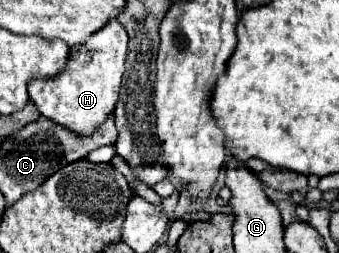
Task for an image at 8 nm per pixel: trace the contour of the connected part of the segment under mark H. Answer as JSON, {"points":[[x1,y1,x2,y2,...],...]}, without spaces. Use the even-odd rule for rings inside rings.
{"points":[[113,18,81,46,69,48,67,68,53,78,33,78,29,82,29,98,41,116,73,130,75,134,91,134,115,110,121,76,125,72,129,34,125,26]]}

